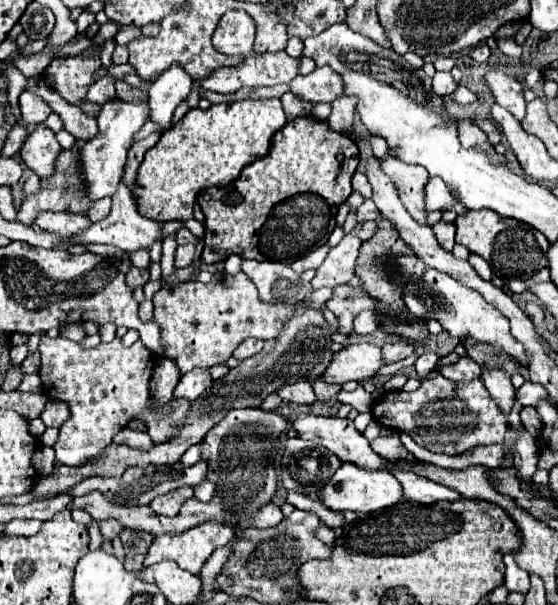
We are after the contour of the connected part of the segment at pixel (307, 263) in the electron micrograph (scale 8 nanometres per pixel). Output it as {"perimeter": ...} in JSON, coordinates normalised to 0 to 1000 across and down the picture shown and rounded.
{"perimeter":[[[588,405],[570,408],[570,412],[559,415],[556,421],[548,421],[548,425],[541,425],[541,428],[527,431],[527,435],[523,435],[523,445],[527,445],[530,451],[541,451],[541,448],[548,448],[548,445],[570,445],[570,438],[581,431],[588,412],[591,412]]]}

